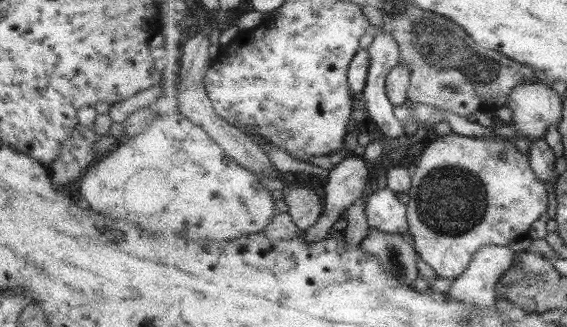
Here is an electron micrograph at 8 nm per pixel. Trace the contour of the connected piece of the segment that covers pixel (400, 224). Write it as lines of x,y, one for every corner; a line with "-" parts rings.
389,186
369,194
367,202
369,223
374,228
409,236
408,206

